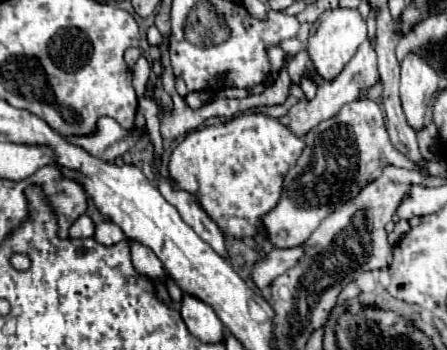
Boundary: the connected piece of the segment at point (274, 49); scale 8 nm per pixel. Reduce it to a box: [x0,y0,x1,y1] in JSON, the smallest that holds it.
[268,46,285,72]

